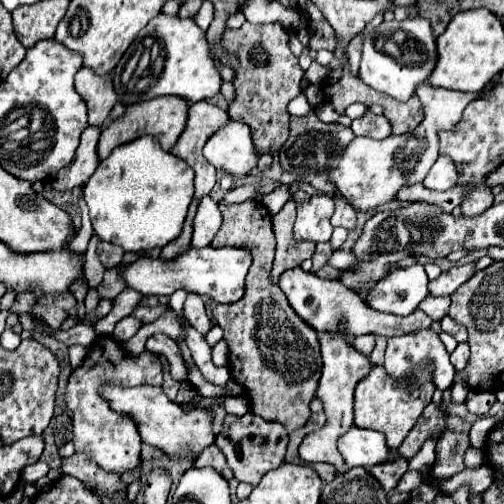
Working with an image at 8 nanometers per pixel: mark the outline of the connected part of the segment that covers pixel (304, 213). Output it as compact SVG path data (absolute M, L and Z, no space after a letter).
M313 195L307 201L297 203L297 219L293 227L293 239L323 243L331 239L333 225L329 223L335 211L335 203L327 195Z

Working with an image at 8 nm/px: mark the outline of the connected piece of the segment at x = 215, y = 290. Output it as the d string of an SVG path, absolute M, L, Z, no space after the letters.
M191 247L185 255L175 261L161 261L151 257L141 257L133 265L125 267L121 273L125 277L127 287L137 289L143 295L171 295L177 289L185 289L187 293L195 293L201 297L209 297L215 303L235 303L245 293L245 275L251 267L249 249L243 247Z

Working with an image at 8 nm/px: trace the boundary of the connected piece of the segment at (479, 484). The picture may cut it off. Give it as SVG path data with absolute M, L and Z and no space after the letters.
M484 464L477 469L465 468L449 479L438 482L438 489L445 493L453 493L460 486L467 485L471 494L479 494L485 491L493 482L494 473L490 466Z

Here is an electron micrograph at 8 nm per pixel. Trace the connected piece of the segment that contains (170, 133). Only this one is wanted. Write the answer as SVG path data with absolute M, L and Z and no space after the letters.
M157 97L157 99L149 99L149 101L143 101L143 103L137 103L137 105L129 105L125 109L123 117L119 117L119 119L111 121L107 127L103 127L99 143L97 143L99 161L107 159L115 147L119 147L123 143L129 143L129 141L137 139L139 135L157 137L161 147L165 151L169 151L177 143L181 131L185 129L187 109L189 109L189 103L185 99L181 99L181 97Z

